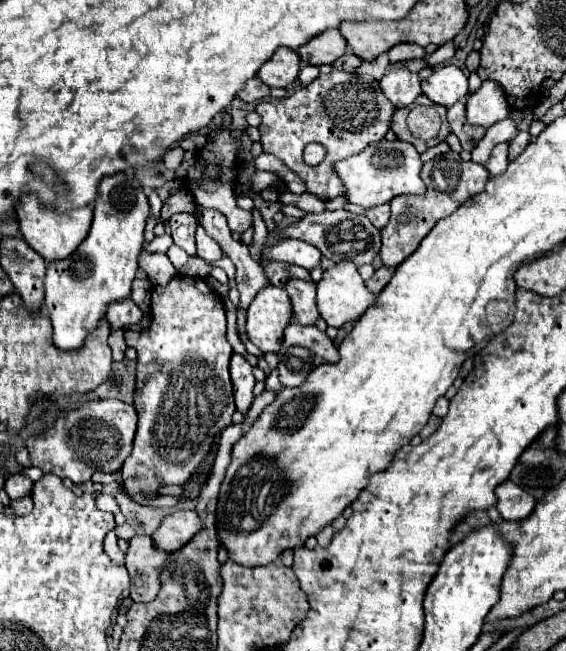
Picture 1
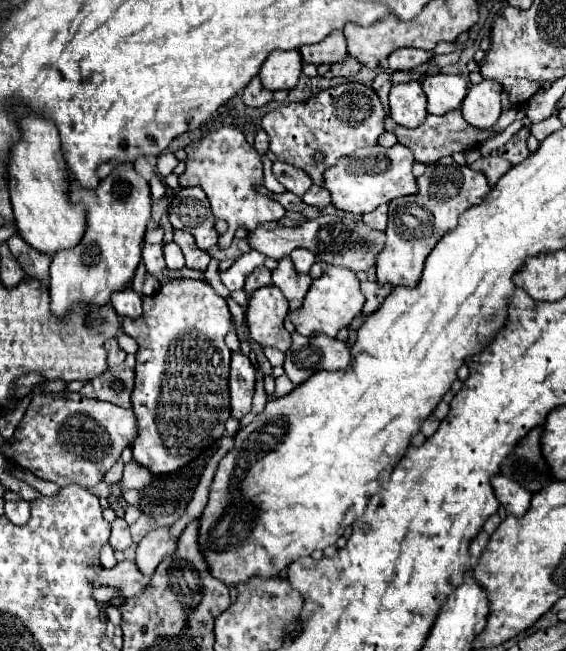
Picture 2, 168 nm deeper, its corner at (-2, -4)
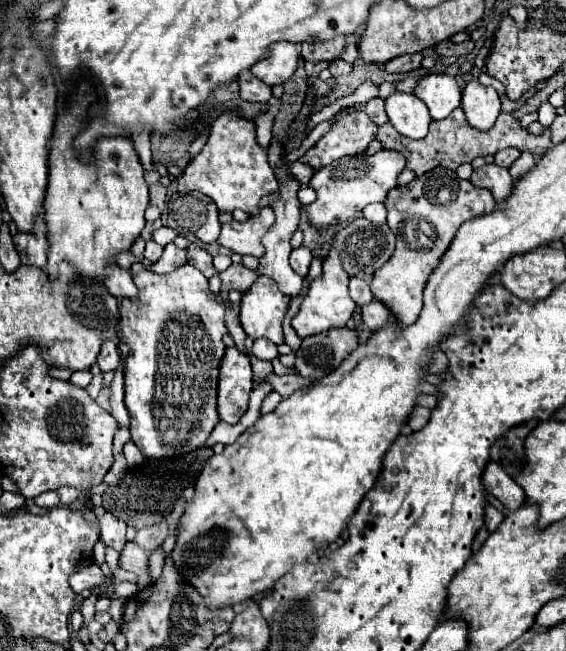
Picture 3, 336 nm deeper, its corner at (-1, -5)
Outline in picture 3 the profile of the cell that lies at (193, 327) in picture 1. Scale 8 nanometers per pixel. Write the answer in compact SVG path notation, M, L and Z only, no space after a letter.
M190 264L164 276L142 270L132 274L132 280L138 288L138 302L136 298L120 300L118 332L118 348L124 356L124 402L130 414L132 440L146 458L186 454L196 450L196 446L202 446L220 422L216 412L216 390L218 366L224 356L222 336L228 332L224 324L226 308L222 302L208 296L208 280Z

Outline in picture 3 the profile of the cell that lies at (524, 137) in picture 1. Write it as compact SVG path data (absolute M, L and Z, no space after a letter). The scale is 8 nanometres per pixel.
M506 148L506 150L500 150L494 154L494 162L502 168L510 168L510 164L518 158L520 158L520 150L514 150L514 148Z

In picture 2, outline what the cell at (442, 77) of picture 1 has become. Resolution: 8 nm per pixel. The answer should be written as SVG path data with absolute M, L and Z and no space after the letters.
M437 73L423 79L423 91L427 95L427 111L433 115L443 115L461 107L467 95L467 81L461 75Z

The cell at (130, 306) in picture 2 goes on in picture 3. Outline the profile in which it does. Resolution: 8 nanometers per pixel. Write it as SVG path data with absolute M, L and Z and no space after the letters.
M116 264L108 266L104 270L104 286L116 298L134 298L138 292L132 278L130 278L130 272L116 266Z

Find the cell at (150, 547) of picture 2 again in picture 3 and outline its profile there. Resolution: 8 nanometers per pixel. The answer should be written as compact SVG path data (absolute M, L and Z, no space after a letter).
M128 542L124 546L124 550L120 552L120 558L118 558L118 566L128 570L128 572L134 572L140 576L140 582L138 582L138 588L144 590L146 586L150 586L150 572L148 572L148 554L136 546L134 542Z

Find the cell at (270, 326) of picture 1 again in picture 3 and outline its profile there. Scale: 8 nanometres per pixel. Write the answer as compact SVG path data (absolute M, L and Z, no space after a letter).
M258 276L240 304L240 322L250 338L268 338L274 344L284 342L282 320L288 312L290 296L282 294L272 278Z

